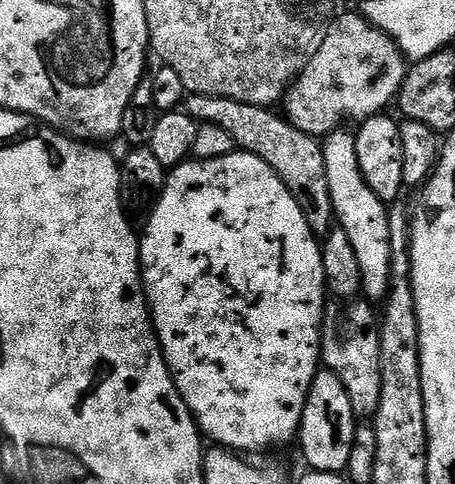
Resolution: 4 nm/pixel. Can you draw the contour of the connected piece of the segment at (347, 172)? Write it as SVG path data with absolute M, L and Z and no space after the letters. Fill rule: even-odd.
M351 130L331 131L329 135L323 136L322 142L326 157L326 182L330 185L330 201L334 201L339 230L344 231L346 237L350 237L354 253L358 253L358 266L362 268L363 294L369 300L383 301L387 299L388 289L392 285L389 204L382 202L378 193L374 193L370 185L366 185L362 169L358 169L356 136Z

